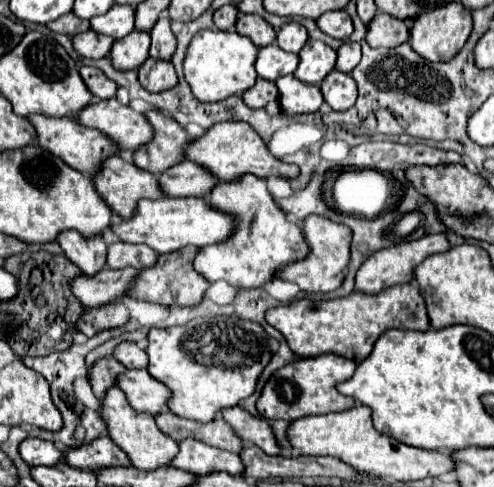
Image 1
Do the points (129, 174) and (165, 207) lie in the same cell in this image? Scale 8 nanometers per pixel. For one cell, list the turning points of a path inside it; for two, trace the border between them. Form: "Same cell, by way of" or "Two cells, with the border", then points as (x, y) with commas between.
Two cells, with the border (118, 218), (133, 218), (137, 210), (138, 202), (140, 200), (157, 200), (163, 198), (165, 195)

